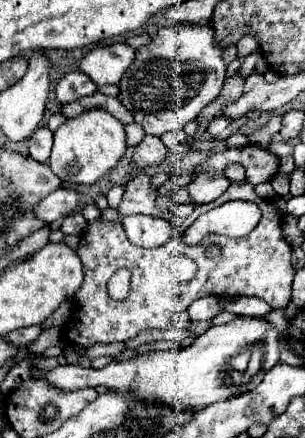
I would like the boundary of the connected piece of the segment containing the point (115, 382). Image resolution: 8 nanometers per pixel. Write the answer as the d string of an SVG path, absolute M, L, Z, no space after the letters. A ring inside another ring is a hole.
M238 316L232 322L208 328L202 336L198 336L190 346L182 350L140 354L130 362L110 362L102 370L84 368L80 364L58 364L50 370L44 370L44 376L40 378L64 392L84 386L96 388L100 384L106 384L110 390L120 392L134 390L136 394L140 394L140 398L148 398L148 402L166 402L184 412L188 408L202 410L218 400L226 400L252 390L264 378L262 374L278 364L278 360L278 330L262 316ZM252 358L260 364L252 366Z

